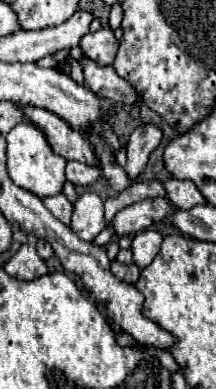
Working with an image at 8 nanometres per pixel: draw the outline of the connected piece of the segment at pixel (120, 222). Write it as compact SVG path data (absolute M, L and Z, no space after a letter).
M152 199L140 201L118 211L110 223L116 237L122 235L136 235L138 231L148 229L154 221L162 221L172 211L172 203L168 199Z

